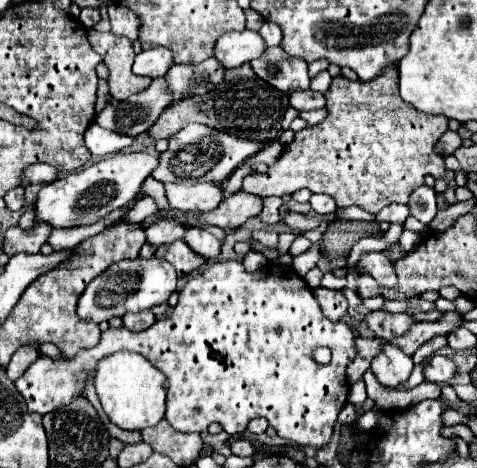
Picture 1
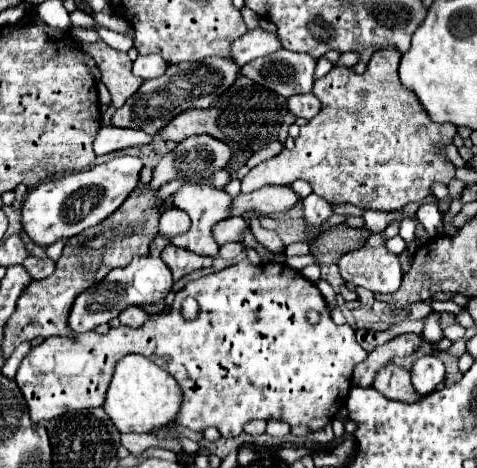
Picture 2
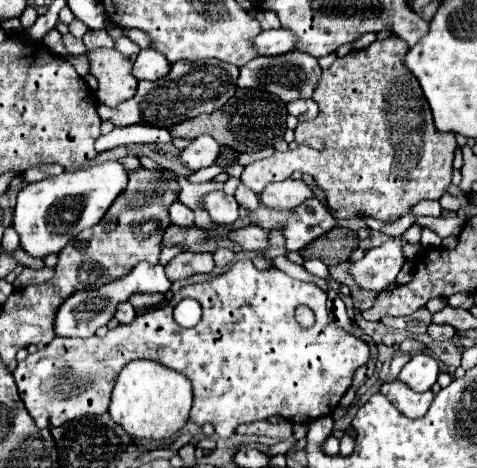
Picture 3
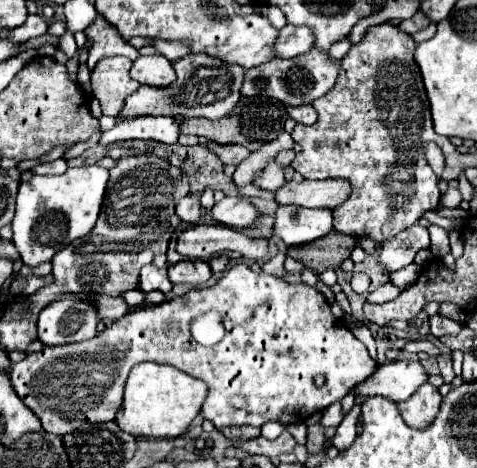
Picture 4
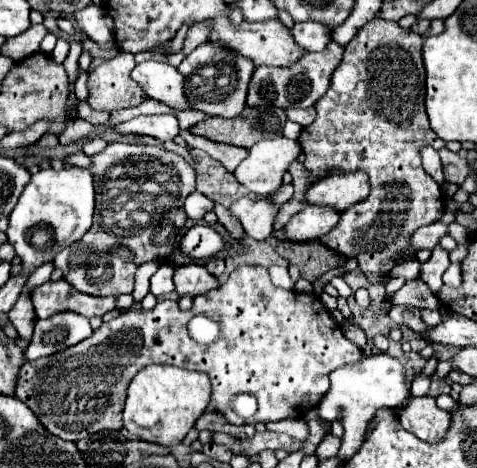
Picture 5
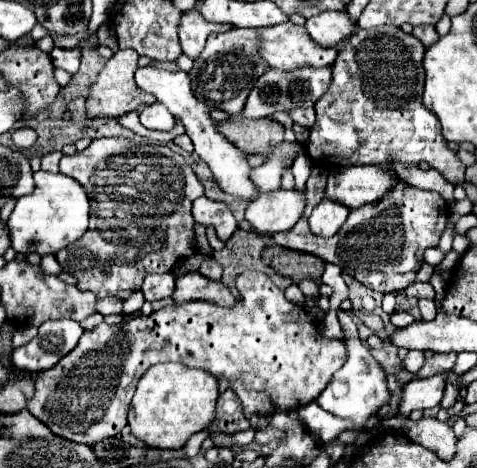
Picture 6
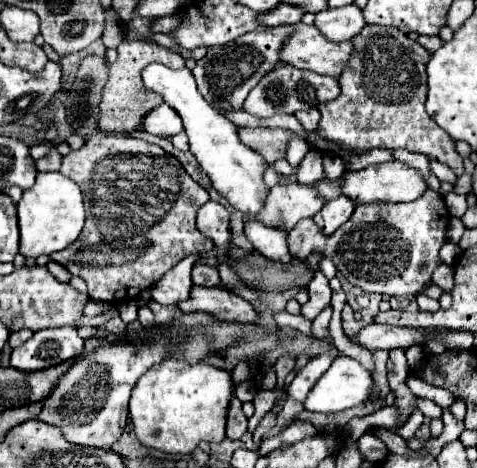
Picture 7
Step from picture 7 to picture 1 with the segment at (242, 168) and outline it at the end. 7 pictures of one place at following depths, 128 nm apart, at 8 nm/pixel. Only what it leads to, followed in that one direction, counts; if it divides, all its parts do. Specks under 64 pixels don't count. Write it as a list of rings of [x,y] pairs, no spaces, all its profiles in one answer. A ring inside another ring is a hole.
[[[152,48],[152,50],[142,50],[132,66],[132,72],[138,76],[150,76],[150,78],[160,78],[166,76],[168,68],[172,66],[172,50],[170,48]]]

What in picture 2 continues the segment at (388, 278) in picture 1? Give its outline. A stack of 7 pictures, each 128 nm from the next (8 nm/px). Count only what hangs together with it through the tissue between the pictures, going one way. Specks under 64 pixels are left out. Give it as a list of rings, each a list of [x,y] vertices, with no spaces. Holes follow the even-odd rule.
[[[364,246],[360,250],[348,252],[340,258],[338,266],[346,282],[352,282],[366,290],[392,294],[400,288],[402,270],[398,256],[386,250],[386,246]]]

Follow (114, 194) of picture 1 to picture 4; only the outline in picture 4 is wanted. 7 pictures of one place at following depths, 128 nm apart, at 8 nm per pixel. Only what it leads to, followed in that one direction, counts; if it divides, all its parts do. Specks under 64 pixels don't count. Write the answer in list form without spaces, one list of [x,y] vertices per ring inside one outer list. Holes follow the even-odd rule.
[[[102,166],[68,168],[60,176],[32,176],[28,182],[20,182],[16,198],[16,216],[12,220],[12,242],[16,244],[22,262],[38,266],[52,260],[60,248],[84,238],[96,224],[110,172]]]

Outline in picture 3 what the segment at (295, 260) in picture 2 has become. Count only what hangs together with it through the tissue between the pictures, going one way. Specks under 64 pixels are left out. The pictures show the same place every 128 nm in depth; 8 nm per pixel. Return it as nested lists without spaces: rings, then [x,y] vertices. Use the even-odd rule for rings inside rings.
[[[306,260],[304,264],[302,264],[304,268],[306,268],[306,272],[310,272],[310,274],[314,274],[314,276],[320,276],[320,278],[330,278],[328,276],[328,268],[320,262],[320,260]]]

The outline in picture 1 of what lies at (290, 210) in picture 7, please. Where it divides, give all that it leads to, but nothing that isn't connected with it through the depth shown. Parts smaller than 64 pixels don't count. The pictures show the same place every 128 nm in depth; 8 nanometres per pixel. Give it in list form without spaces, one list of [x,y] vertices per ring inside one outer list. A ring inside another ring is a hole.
[[[166,184],[166,198],[178,210],[214,210],[222,200],[222,190],[214,184]],[[189,227],[184,235],[186,244],[200,256],[214,260],[220,254],[220,242],[204,229]]]

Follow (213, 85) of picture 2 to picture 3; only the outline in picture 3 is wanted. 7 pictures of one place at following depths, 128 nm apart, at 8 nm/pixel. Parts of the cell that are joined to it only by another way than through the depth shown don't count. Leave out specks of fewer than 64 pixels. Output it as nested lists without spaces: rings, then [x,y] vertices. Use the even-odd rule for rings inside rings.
[[[180,60],[172,64],[168,76],[154,82],[138,82],[138,92],[122,102],[118,108],[109,108],[104,104],[97,106],[102,121],[114,122],[114,126],[130,126],[130,124],[148,124],[156,128],[170,128],[186,118],[194,118],[198,114],[210,114],[236,92],[238,66],[220,62],[220,60],[200,60],[188,62]]]

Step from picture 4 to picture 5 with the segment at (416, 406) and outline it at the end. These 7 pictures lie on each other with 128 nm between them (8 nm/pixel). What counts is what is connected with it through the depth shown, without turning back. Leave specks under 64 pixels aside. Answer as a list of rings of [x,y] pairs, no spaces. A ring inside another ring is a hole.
[[[412,396],[398,414],[400,424],[426,442],[438,442],[450,426],[450,414],[436,406],[432,396]]]

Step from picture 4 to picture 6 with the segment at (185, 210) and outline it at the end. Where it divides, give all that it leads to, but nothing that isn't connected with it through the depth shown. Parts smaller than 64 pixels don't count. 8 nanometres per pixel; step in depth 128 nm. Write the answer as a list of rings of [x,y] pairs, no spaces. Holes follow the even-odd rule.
[[[200,196],[192,202],[192,216],[198,224],[214,226],[220,240],[228,240],[238,228],[238,222],[234,220],[228,206],[216,200],[210,200],[206,196]]]

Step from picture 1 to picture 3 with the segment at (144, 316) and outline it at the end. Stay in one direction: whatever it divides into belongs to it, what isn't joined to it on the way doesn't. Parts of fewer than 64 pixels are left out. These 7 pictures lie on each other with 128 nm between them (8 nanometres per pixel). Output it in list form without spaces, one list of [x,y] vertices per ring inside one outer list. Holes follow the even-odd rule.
[[[124,302],[124,304],[120,304],[120,306],[116,308],[114,318],[116,318],[120,324],[130,324],[130,322],[136,318],[136,310],[134,310],[134,306],[132,306],[130,302]]]

